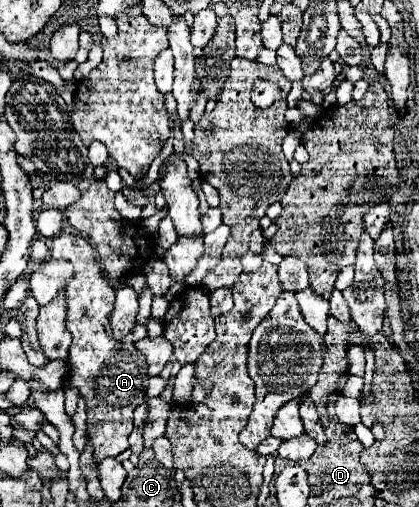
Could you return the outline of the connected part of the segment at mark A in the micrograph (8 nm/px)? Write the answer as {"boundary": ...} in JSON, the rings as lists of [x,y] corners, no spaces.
{"boundary":[[[61,232],[53,244],[51,244],[51,256],[65,258],[73,264],[73,280],[67,284],[67,330],[73,334],[73,342],[69,348],[69,380],[65,382],[65,388],[77,388],[81,398],[87,406],[87,420],[89,420],[89,440],[95,448],[95,462],[101,462],[107,456],[117,456],[123,450],[129,448],[127,436],[133,430],[133,412],[139,404],[145,402],[145,390],[147,390],[147,362],[145,356],[139,354],[133,342],[121,342],[115,340],[111,334],[109,316],[115,306],[115,288],[103,278],[101,268],[95,260],[95,250],[89,246],[89,242],[77,234]]]}

